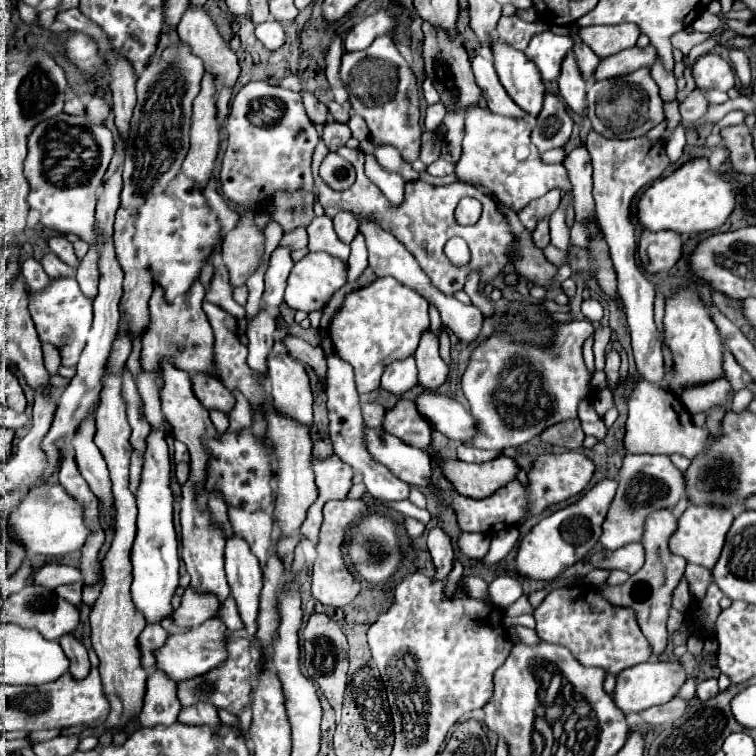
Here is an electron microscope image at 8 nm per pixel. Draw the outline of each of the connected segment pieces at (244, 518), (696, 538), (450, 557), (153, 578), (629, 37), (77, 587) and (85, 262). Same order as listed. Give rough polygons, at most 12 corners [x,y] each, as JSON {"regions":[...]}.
{"regions":[[[233,504],[229,522],[243,536],[261,566],[273,542],[267,510],[245,512]],[[689,506],[671,552],[713,568],[733,510]],[[441,528],[429,532],[433,580],[445,580],[455,560],[451,540]],[[147,436],[131,548],[133,604],[171,616],[179,586],[171,462]],[[637,24],[579,30],[599,58],[633,48]],[[83,584],[57,586],[57,596],[77,606],[81,604]],[[99,244],[89,248],[75,276],[81,290],[97,296]]]}

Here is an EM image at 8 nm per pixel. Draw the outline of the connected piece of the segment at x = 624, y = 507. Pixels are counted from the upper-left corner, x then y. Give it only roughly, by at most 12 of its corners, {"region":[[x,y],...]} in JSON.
{"region":[[627,454],[599,538],[641,542],[649,512],[675,508],[683,472],[669,456]]}

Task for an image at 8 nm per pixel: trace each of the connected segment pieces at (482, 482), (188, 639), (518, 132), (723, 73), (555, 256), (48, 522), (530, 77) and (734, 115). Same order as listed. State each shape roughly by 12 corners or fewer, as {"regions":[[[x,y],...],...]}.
{"regions":[[[509,456],[483,464],[435,458],[455,490],[485,498],[517,478]],[[205,620],[169,636],[157,668],[177,682],[227,658],[227,626]],[[485,108],[465,116],[455,168],[519,212],[559,188],[527,120]],[[717,54],[695,62],[695,86],[727,92],[735,86],[731,64]],[[553,244],[543,248],[547,260],[561,266],[569,260],[569,248],[559,250]],[[61,484],[29,492],[9,518],[29,554],[79,552],[91,532]],[[491,38],[495,70],[517,106],[535,118],[541,72],[523,52]],[[729,112],[723,120],[713,130],[741,124],[745,120],[743,112]]]}

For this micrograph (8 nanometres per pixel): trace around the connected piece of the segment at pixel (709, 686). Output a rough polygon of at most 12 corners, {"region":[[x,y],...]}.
{"region":[[703,680],[697,684],[697,698],[709,700],[719,694],[717,680]]}

